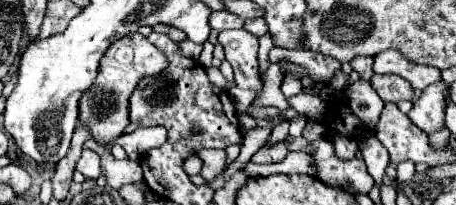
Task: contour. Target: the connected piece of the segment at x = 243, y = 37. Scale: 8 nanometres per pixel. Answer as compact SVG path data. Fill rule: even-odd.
M224 30L218 36L224 46L226 60L232 64L236 86L256 90L260 96L262 80L258 72L258 38L246 30Z

